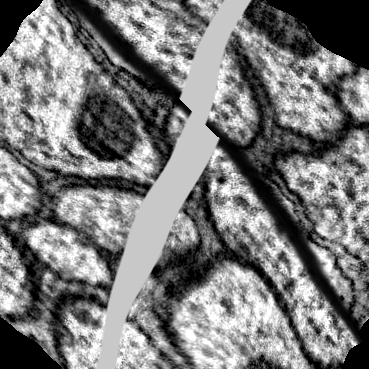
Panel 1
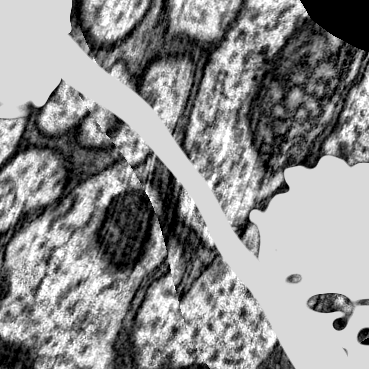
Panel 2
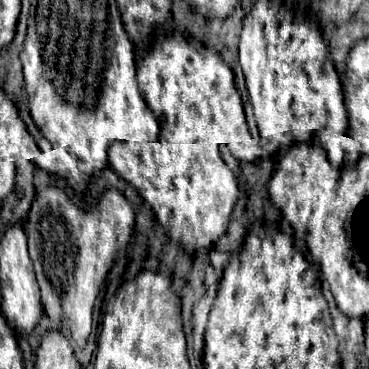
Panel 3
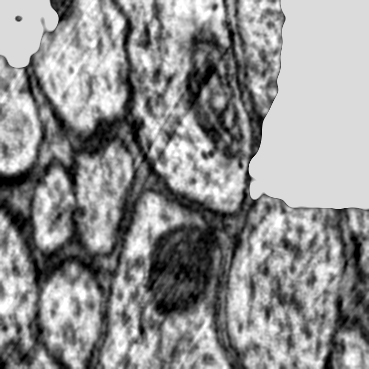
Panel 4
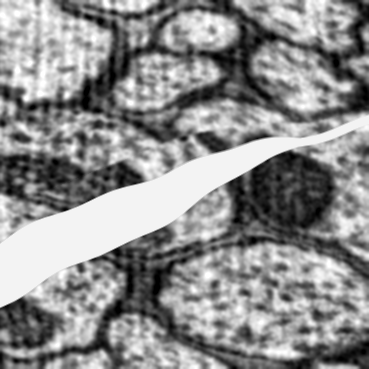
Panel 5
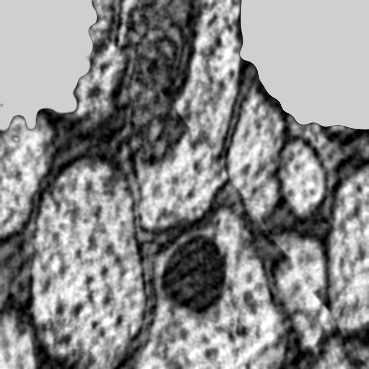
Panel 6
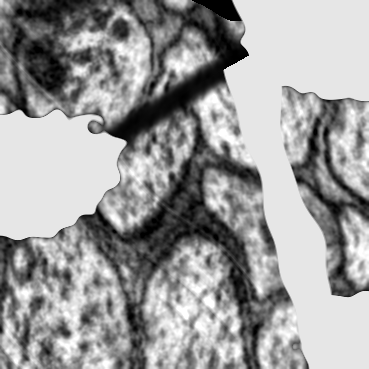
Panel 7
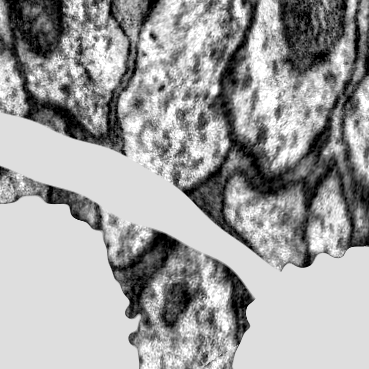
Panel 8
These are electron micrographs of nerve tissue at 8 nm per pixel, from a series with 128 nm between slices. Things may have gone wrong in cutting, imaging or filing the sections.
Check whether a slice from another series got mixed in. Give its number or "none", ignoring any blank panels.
none

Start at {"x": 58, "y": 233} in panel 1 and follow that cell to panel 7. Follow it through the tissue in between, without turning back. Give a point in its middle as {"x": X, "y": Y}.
{"x": 363, "y": 238}

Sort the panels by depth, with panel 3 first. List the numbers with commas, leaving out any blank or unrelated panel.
3, 7, 8, 1, 4, 5, 6, 2

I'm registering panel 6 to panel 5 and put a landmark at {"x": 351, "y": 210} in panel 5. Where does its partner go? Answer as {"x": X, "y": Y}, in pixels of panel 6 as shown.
{"x": 191, "y": 340}

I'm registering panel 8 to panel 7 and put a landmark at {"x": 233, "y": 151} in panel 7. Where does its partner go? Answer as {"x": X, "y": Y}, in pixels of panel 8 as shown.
{"x": 268, "y": 156}

